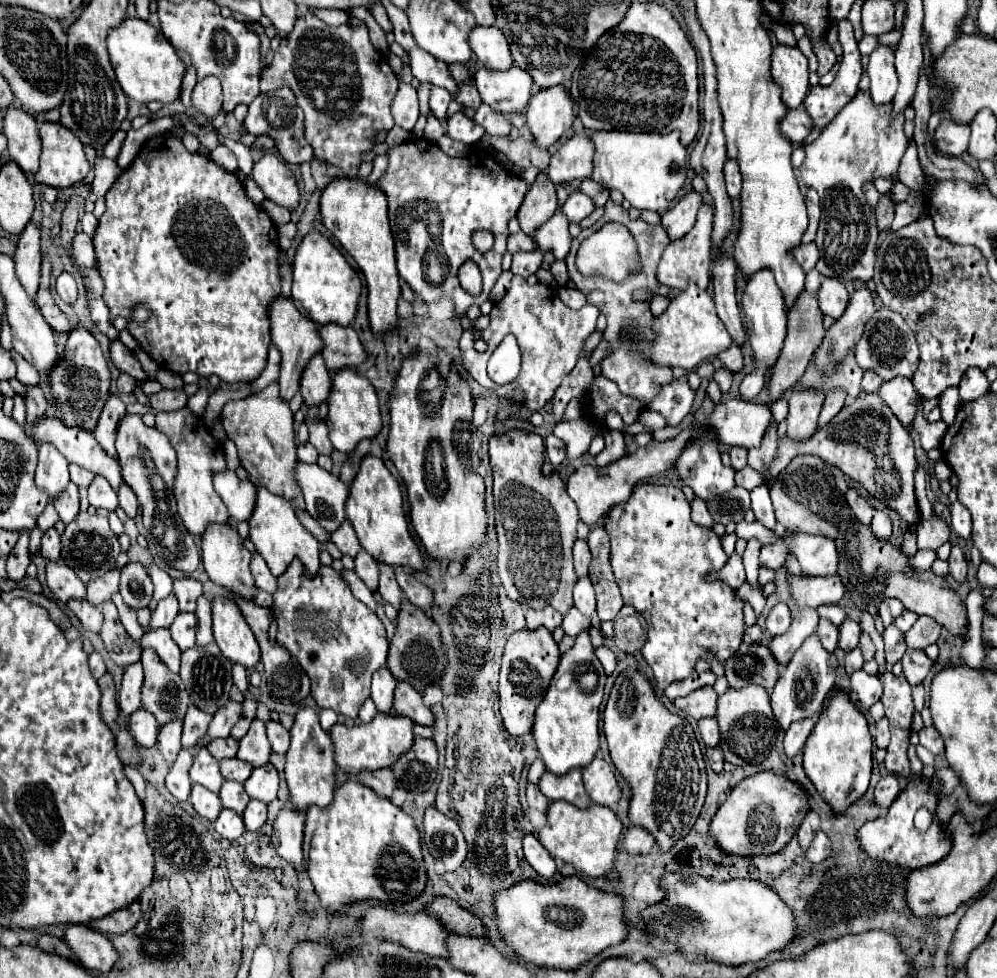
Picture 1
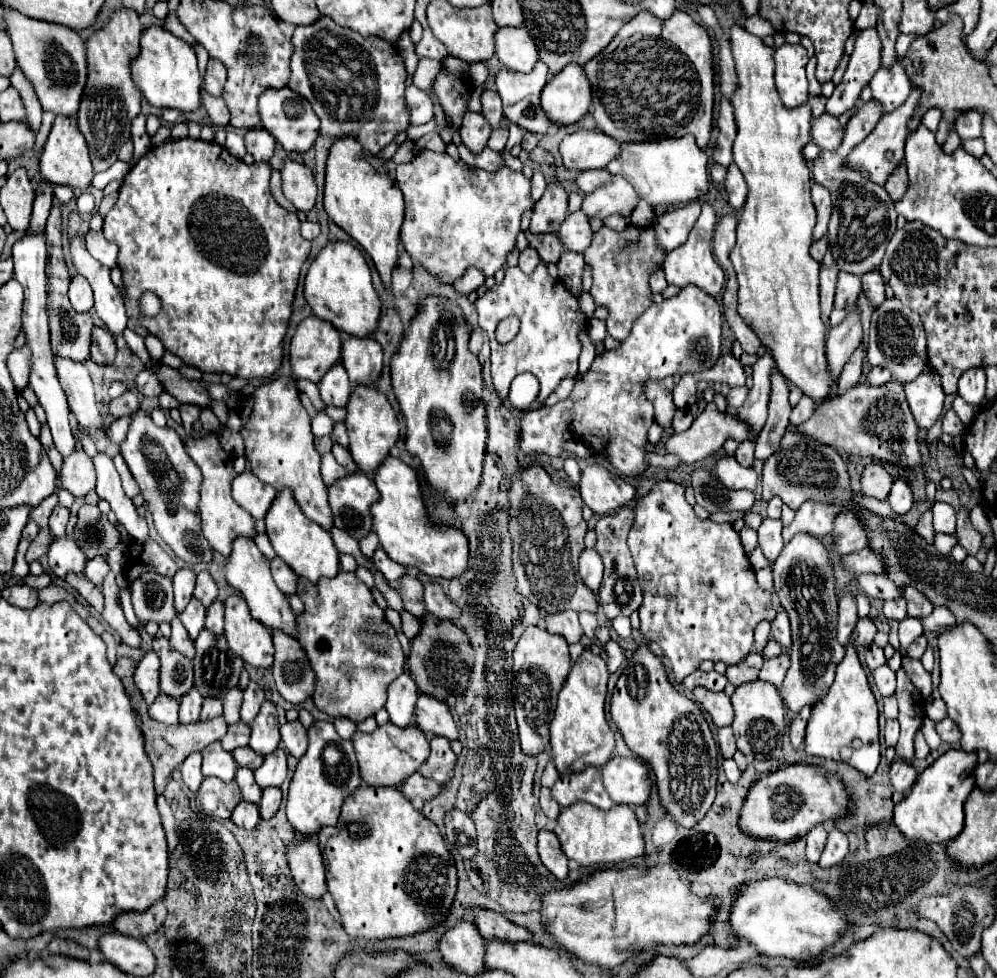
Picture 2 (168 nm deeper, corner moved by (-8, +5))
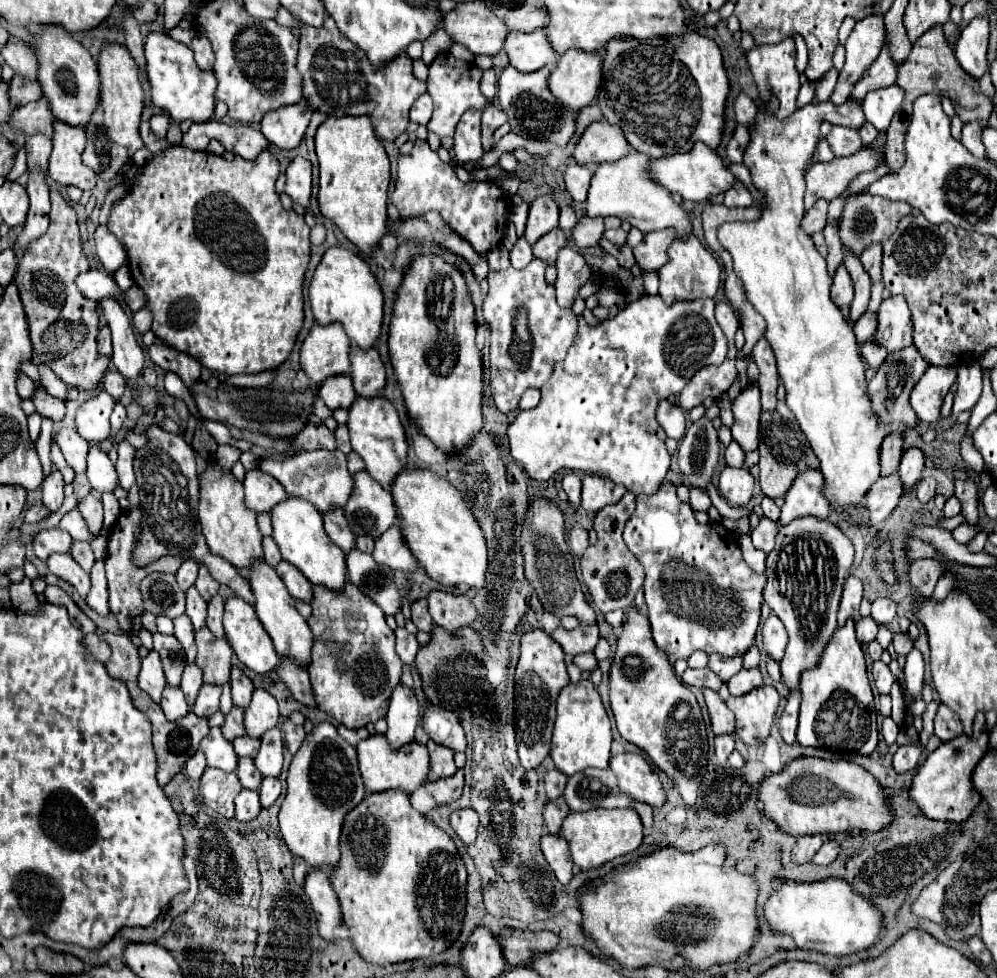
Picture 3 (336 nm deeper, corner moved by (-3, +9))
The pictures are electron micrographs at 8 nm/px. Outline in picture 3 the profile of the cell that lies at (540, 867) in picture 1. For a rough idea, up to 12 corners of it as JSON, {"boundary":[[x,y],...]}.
{"boundary":[[544,834],[540,846],[562,884],[574,874],[568,842],[560,834]]}

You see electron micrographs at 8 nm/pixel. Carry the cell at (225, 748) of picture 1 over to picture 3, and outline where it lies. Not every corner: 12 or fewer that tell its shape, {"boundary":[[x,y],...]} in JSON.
{"boundary":[[244,710],[226,714],[222,734],[226,740],[244,736]]}

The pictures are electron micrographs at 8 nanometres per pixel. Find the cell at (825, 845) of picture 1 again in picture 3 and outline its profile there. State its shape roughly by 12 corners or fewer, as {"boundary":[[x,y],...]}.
{"boundary":[[828,838],[812,858],[812,864],[830,864],[840,852],[840,844]]}

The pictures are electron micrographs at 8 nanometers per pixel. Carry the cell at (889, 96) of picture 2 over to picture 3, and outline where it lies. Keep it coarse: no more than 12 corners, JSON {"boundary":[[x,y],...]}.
{"boundary":[[898,84],[872,90],[864,116],[884,132],[898,112],[904,90]]}

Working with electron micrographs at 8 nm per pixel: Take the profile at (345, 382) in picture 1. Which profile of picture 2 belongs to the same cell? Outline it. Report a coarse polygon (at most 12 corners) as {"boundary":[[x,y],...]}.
{"boundary":[[353,386],[345,426],[373,476],[399,440],[397,414],[373,386]]}

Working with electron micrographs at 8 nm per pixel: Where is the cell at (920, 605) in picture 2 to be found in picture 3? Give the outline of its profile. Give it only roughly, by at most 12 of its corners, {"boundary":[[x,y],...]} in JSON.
{"boundary":[[916,560],[908,572],[910,590],[930,598],[942,566]]}

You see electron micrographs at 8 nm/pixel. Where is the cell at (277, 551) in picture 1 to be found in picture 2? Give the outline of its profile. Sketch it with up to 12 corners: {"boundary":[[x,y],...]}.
{"boundary":[[281,490],[265,516],[277,556],[317,582],[341,570],[331,534]]}

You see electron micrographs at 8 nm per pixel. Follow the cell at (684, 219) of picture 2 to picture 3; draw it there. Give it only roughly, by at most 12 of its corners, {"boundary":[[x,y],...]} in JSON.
{"boundary":[[676,230],[648,232],[634,248],[642,270],[660,270]]}

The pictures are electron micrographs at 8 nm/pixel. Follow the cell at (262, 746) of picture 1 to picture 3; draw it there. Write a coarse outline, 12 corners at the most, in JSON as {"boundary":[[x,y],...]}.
{"boundary":[[254,690],[244,716],[246,734],[262,738],[278,726],[274,696]]}

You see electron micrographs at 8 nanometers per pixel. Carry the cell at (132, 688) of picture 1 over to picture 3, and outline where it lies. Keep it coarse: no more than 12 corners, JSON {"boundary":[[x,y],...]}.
{"boundary":[[154,650],[142,660],[138,686],[160,702],[166,678]]}

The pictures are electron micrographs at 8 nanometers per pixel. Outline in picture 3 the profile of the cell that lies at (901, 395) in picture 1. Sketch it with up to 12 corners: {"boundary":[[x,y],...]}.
{"boundary":[[928,366],[910,392],[918,420],[936,422],[956,368]]}

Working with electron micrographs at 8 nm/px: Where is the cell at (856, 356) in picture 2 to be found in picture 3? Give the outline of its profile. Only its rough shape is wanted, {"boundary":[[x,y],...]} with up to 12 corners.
{"boundary":[[866,312],[856,324],[856,342],[862,346],[872,340],[876,314]]}

